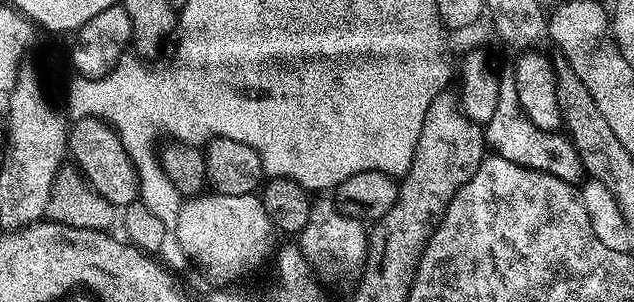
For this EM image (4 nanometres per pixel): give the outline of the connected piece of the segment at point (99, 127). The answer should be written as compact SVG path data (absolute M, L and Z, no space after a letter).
M101 119L73 120L68 131L68 155L71 160L74 158L72 160L73 166L81 171L90 188L100 197L104 197L104 201L108 201L113 207L125 209L129 203L139 202L138 170L134 168L134 163L130 160L130 154L124 149L118 134Z

